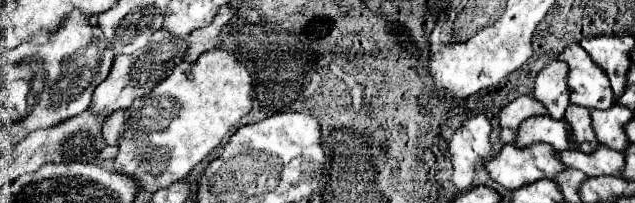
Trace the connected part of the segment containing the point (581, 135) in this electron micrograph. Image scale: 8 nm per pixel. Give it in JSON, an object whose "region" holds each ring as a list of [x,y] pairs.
{"region":[[[569,106],[567,112],[565,112],[565,120],[569,122],[571,130],[573,130],[573,138],[581,144],[593,144],[595,148],[599,148],[601,144],[597,142],[597,136],[591,128],[591,114],[587,108],[581,108],[581,106]]]}

